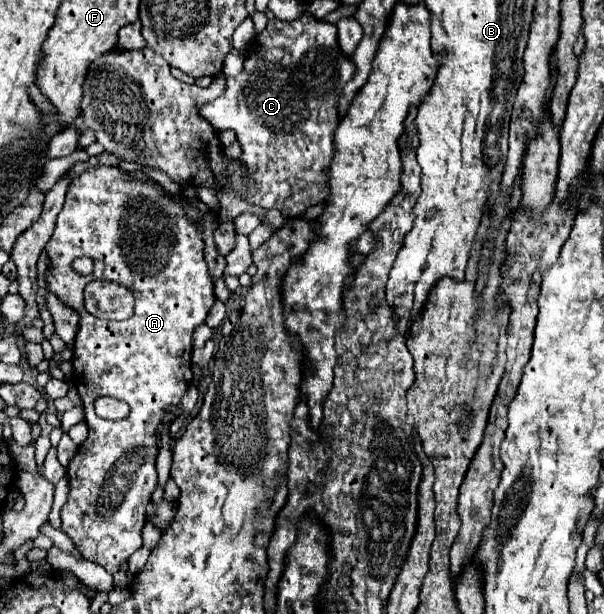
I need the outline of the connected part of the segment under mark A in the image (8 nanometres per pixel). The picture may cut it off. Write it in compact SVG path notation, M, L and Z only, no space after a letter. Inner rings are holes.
M96 166L76 176L66 192L66 202L58 214L54 234L46 244L46 252L52 260L52 274L48 278L50 292L58 292L58 298L72 306L80 314L80 330L74 342L74 374L72 380L84 402L84 414L88 424L88 438L78 446L76 456L68 464L70 494L62 506L62 530L74 540L86 560L104 566L110 574L142 546L142 528L146 524L146 506L156 490L156 458L158 436L156 430L162 424L166 406L178 406L192 380L192 332L202 324L214 304L214 284L208 276L204 262L204 242L200 230L184 216L184 210L158 194L152 186L132 180L128 172L118 166ZM88 256L94 260L94 270L88 276L72 270L72 260ZM92 280L114 280L132 288L136 298L134 316L122 322L96 320L84 308L84 286ZM100 396L114 396L126 400L130 414L124 420L112 422L96 416L94 400Z

